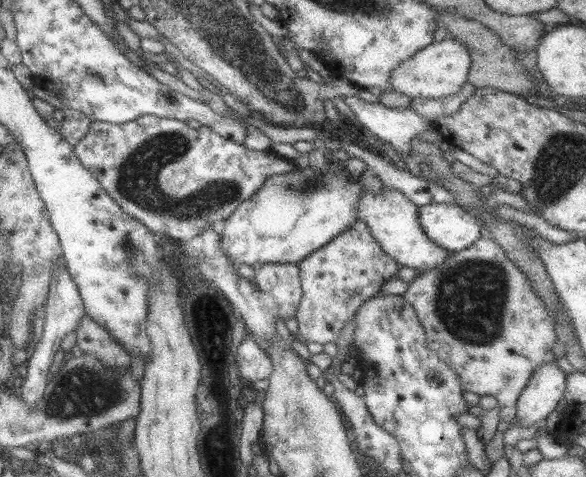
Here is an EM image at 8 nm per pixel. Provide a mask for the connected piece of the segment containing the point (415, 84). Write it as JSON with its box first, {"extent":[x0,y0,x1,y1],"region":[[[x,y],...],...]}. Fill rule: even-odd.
{"extent":[390,37,471,99],"region":[[[452,37],[432,42],[399,63],[390,74],[390,88],[410,98],[442,99],[462,91],[468,82],[471,57],[469,49]]]}

